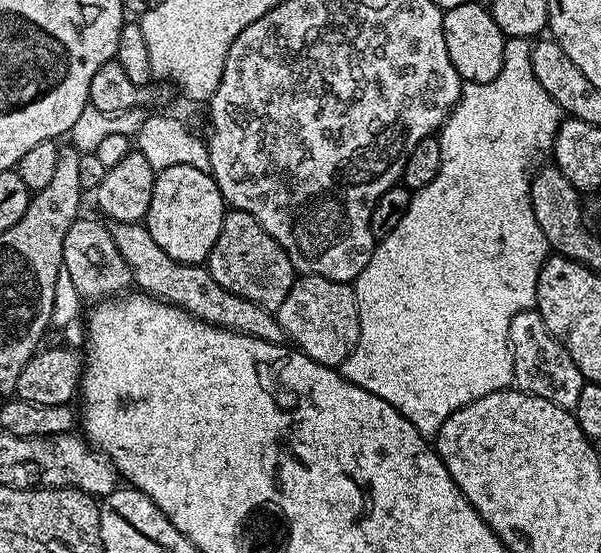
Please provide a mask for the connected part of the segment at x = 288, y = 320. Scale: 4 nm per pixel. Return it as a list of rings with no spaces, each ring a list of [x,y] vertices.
[[[299,275],[288,298],[276,313],[285,339],[299,352],[321,364],[340,366],[352,354],[360,338],[360,318],[356,294],[350,284],[332,282],[319,276]]]

